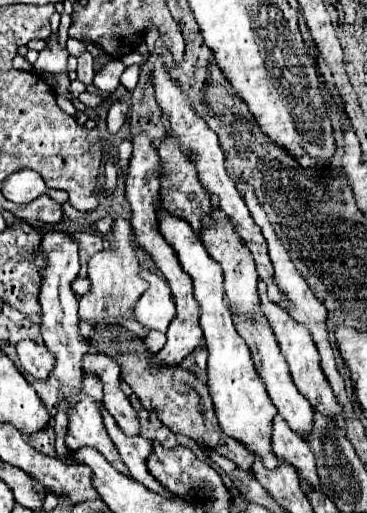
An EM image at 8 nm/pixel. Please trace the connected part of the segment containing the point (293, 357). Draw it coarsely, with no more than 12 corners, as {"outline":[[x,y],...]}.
{"outline":[[257,291],[271,329],[309,403],[339,415],[315,341],[299,321]]}

